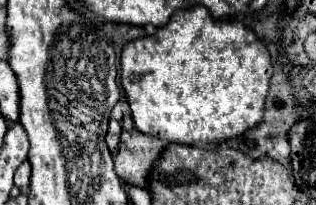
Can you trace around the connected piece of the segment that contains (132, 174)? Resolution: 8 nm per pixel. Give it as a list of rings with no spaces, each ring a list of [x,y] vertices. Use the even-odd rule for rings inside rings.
[[[131,114],[123,116],[121,126],[123,132],[119,154],[115,156],[115,172],[123,182],[145,188],[147,186],[145,170],[149,170],[155,158],[159,158],[159,154],[163,152],[163,142],[135,130]]]

